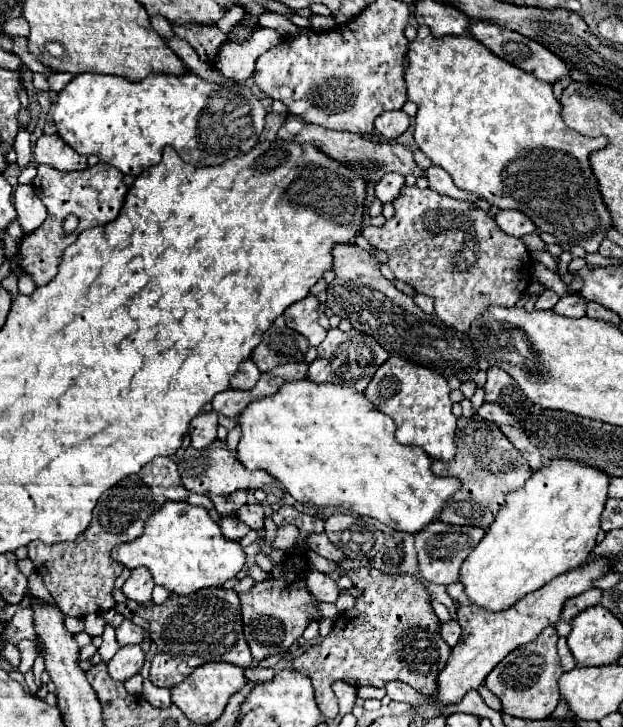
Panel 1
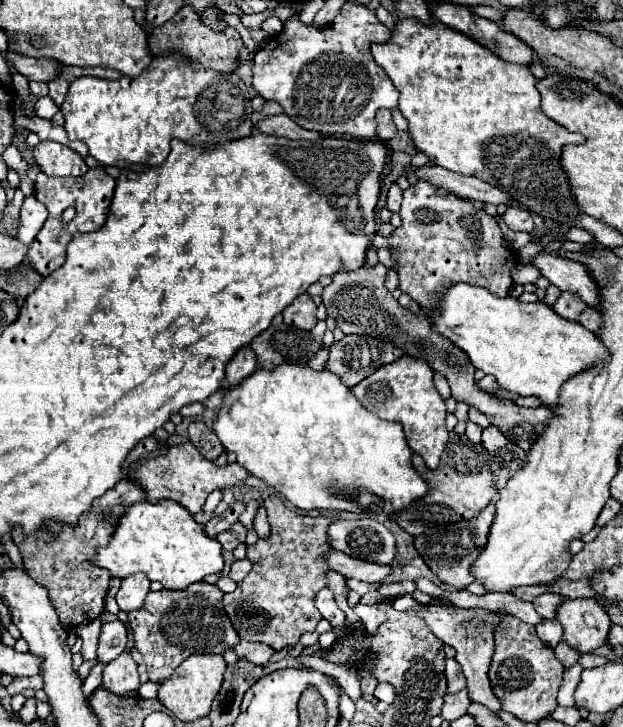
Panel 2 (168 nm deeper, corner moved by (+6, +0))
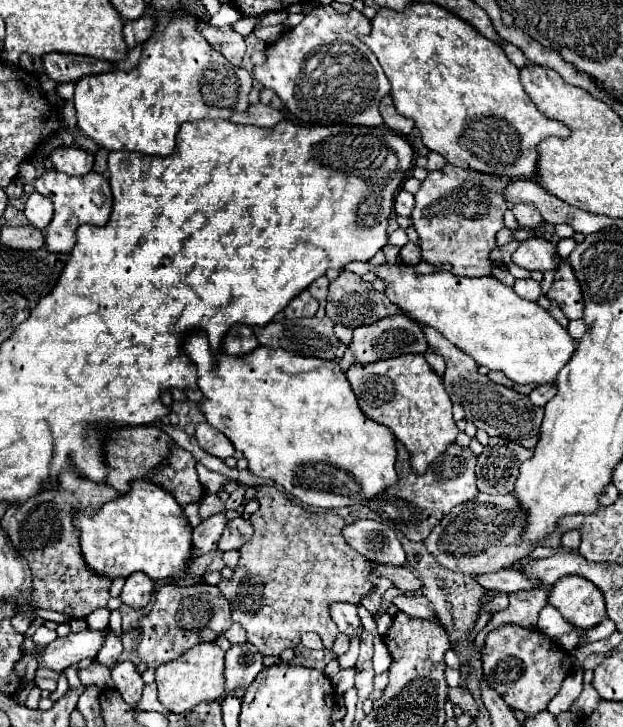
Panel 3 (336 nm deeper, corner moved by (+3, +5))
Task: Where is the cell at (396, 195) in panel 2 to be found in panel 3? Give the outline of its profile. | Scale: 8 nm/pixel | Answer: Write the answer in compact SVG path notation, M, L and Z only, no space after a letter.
M401 190L401 192L397 194L397 198L395 198L395 212L397 212L399 216L411 216L413 206L415 206L413 194L409 194L409 192Z

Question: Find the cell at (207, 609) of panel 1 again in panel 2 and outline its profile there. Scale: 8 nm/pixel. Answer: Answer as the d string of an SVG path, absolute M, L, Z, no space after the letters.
M198 581L182 591L162 589L148 593L142 609L128 615L130 627L134 631L134 647L144 657L150 681L166 681L190 655L222 655L224 651L238 645L240 637L224 613L222 597L224 593L216 585Z

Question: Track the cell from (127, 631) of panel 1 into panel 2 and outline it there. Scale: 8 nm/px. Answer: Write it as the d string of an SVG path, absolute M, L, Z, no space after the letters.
M116 619L112 623L104 623L98 643L98 659L110 663L126 649L126 641L128 641L128 631L122 621Z

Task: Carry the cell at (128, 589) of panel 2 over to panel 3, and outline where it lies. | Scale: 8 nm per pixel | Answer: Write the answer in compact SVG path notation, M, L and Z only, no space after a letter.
M135 572L125 580L121 600L123 604L135 610L143 610L149 604L151 594L153 594L153 582L149 580L149 576L145 576L143 572Z

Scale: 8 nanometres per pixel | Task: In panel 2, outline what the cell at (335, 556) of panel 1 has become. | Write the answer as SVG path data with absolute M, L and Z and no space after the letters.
M334 549L330 553L326 553L326 563L330 569L334 569L346 577L354 577L354 579L368 581L368 583L380 583L390 573L388 565L378 565L378 563L354 559L354 557L340 553L340 551L334 551Z

